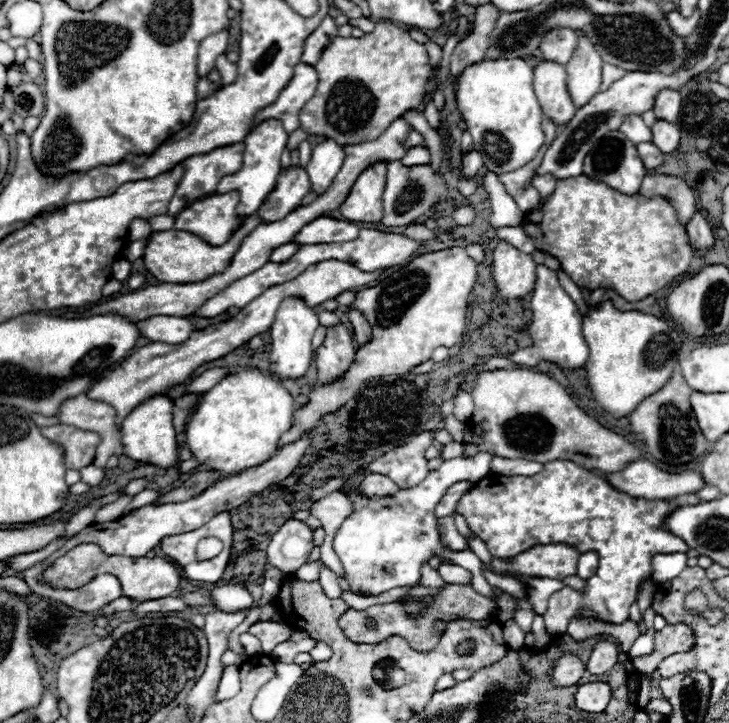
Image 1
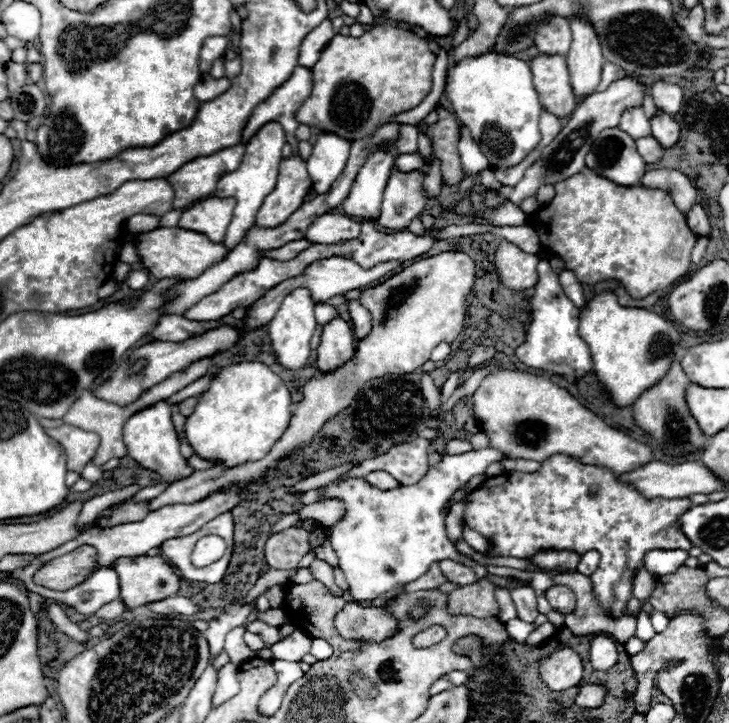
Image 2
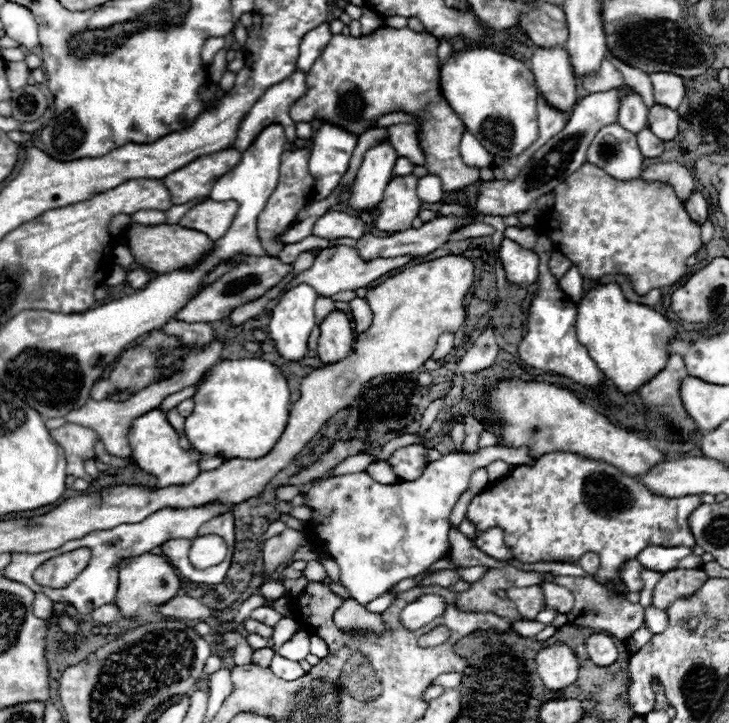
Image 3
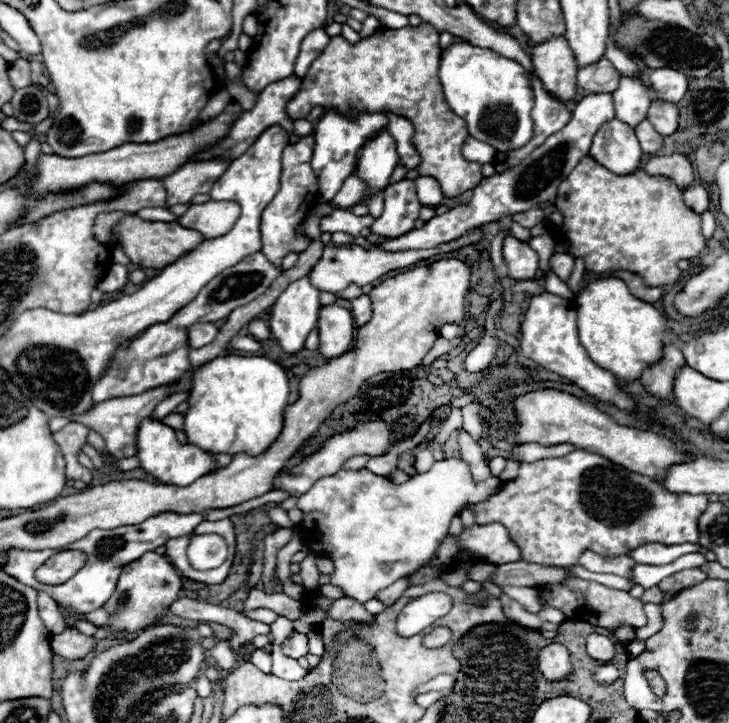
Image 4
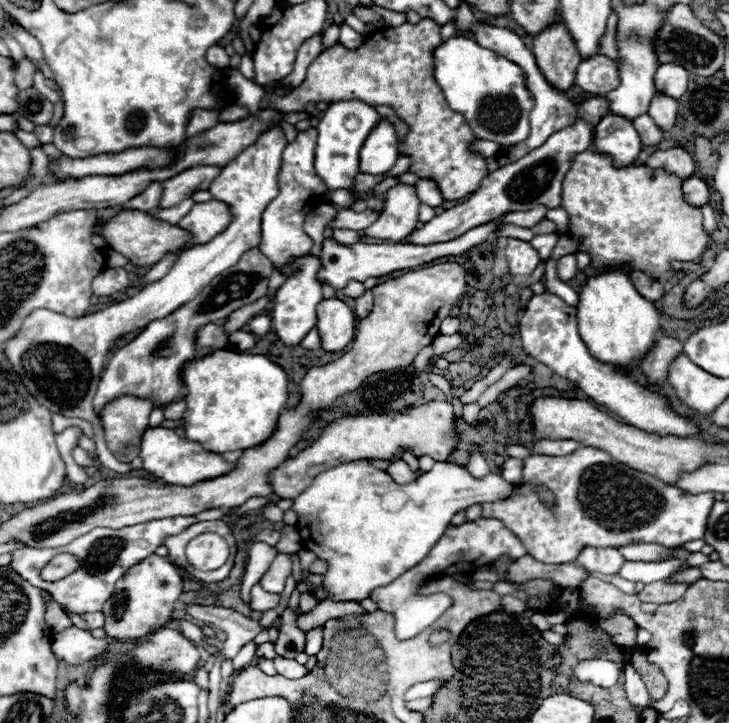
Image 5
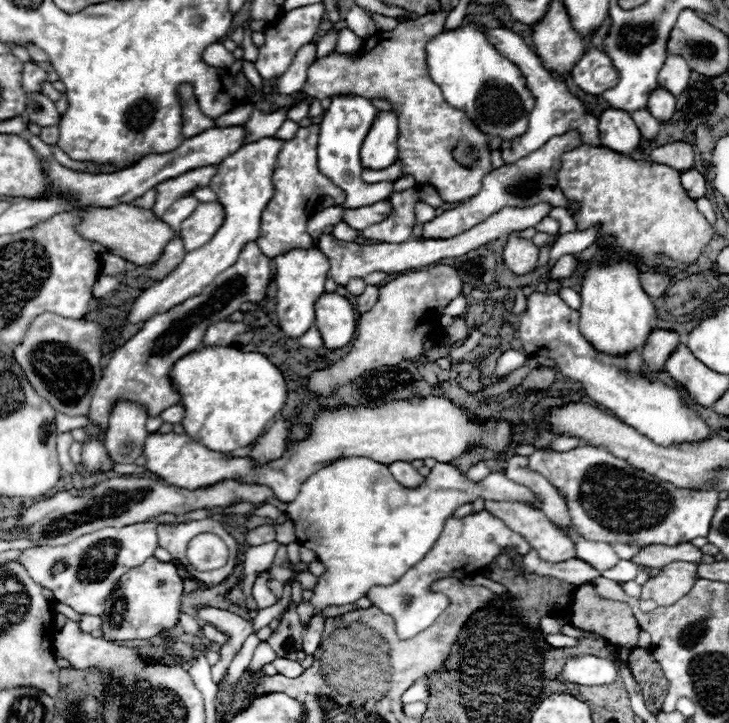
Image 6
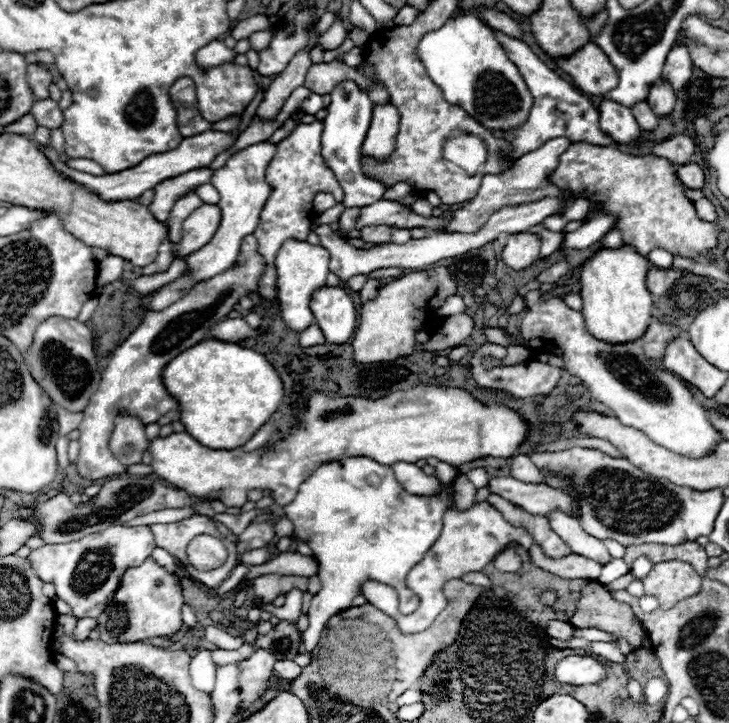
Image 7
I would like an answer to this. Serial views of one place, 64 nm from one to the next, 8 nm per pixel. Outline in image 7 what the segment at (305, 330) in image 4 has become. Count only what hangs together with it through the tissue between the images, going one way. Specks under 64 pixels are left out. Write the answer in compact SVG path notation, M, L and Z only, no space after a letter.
M288 240L276 254L276 288L278 288L278 302L280 302L280 316L284 324L292 332L302 332L314 322L314 314L310 310L310 300L316 288L322 288L326 284L328 276L328 252L322 250L322 246L312 246L308 242Z

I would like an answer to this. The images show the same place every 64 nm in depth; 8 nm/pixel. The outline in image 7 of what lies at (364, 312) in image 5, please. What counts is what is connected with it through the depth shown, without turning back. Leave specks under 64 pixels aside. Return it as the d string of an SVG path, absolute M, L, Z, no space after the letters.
M368 280L368 282L364 284L362 292L360 292L360 302L366 304L366 302L374 300L376 294L378 294L378 288L380 288L380 282L378 282L378 280Z

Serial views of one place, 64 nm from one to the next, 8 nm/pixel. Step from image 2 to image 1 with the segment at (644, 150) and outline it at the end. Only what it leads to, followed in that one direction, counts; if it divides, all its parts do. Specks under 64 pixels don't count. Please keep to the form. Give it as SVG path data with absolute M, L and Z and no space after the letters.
M642 142L638 146L638 154L640 154L642 162L646 164L646 170L648 172L654 170L654 168L658 168L662 164L662 160L664 160L664 154L652 142Z

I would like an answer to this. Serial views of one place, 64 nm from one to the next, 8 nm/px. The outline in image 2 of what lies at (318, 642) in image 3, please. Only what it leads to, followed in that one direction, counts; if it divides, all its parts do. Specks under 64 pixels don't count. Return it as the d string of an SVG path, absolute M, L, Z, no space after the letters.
M314 640L310 654L316 656L316 660L328 660L332 656L332 646L324 640Z

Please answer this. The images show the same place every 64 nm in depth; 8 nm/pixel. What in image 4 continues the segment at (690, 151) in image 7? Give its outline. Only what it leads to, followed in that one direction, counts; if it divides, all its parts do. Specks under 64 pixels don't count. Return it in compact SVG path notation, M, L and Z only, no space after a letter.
M682 154L654 156L644 166L644 172L650 174L650 176L666 176L666 178L672 178L680 190L684 190L686 186L690 186L694 182L692 164Z

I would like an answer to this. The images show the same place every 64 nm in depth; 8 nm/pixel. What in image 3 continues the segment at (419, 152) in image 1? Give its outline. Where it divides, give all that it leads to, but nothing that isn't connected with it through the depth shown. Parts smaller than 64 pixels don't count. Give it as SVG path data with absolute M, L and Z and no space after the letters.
M399 157L393 169L393 176L404 176L411 174L415 165L406 157Z

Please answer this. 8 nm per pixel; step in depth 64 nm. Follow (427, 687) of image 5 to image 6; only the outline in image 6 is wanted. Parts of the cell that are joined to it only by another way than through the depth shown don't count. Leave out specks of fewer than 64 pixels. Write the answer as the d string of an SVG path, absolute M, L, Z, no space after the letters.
M416 682L412 684L404 694L402 694L402 702L404 704L410 704L410 702L418 702L418 700L426 700L428 698L428 688L426 688L426 682Z

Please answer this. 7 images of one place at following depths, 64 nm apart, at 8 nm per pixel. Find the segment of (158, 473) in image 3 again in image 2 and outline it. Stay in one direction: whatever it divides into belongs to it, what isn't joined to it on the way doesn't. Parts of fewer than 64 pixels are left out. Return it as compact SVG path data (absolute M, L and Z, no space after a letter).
M160 400L144 410L138 410L136 414L132 414L126 424L124 424L124 444L128 448L128 456L132 460L136 460L142 468L154 470L158 472L164 480L156 486L145 488L145 493L137 493L135 495L136 502L148 501L161 494L166 486L170 486L170 482L188 478L194 470L190 466L186 466L186 458L182 458L180 450L178 450L178 434L172 426L172 412L170 412L170 404L166 400Z

